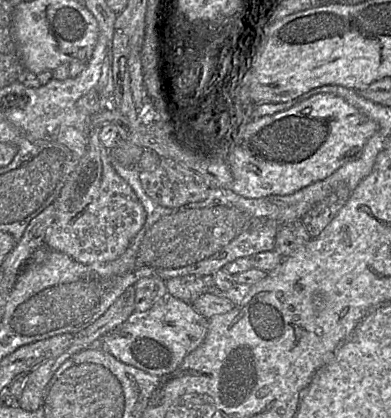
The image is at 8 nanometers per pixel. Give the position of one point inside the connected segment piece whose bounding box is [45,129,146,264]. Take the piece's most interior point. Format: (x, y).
(97, 214)

